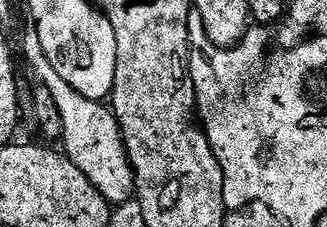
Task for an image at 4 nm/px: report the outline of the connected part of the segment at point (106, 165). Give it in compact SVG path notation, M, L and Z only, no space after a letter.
M27 23L23 30L21 50L26 61L26 76L34 85L48 87L49 94L56 103L58 114L61 116L62 130L59 136L61 141L63 140L61 146L64 155L70 158L70 161L89 178L94 188L113 206L119 206L128 197L131 198L135 188L135 171L130 164L122 132L112 110L102 101L87 99L78 94L61 78L42 49L41 38L34 23Z

